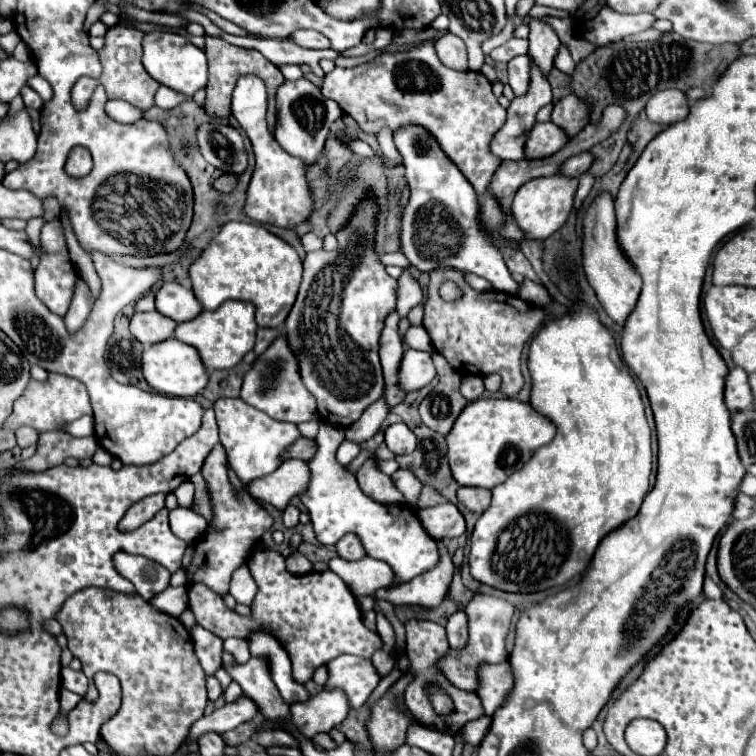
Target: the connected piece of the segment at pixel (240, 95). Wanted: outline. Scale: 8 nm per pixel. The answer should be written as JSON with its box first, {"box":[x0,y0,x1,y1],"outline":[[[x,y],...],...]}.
{"box":[231,75,313,239],"outline":[[[245,75],[237,81],[235,91],[233,91],[233,103],[231,111],[235,119],[239,121],[241,129],[247,133],[247,137],[253,143],[253,153],[255,153],[255,171],[247,189],[247,201],[245,201],[245,215],[259,223],[269,223],[275,227],[285,227],[293,229],[297,239],[301,239],[305,233],[309,233],[313,227],[309,223],[311,217],[311,199],[307,195],[305,187],[305,173],[307,165],[303,159],[297,159],[289,155],[287,151],[281,149],[281,145],[275,143],[267,121],[265,121],[265,111],[267,111],[267,89],[261,79],[253,75]]]}

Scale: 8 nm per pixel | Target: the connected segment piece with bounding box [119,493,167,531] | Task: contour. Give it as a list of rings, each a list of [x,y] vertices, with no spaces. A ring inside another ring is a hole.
[[[157,493],[157,495],[149,495],[137,503],[133,503],[125,517],[119,523],[121,531],[133,531],[137,527],[141,527],[145,521],[149,521],[157,511],[161,511],[165,507],[165,493]]]

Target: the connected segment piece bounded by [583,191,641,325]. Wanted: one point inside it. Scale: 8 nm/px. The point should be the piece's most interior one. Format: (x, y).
(615, 281)

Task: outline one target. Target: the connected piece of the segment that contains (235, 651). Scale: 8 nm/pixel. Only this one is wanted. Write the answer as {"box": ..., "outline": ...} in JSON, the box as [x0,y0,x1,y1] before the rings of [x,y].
{"box":[225,639,249,663],"outline":[[[227,639],[225,641],[225,651],[229,651],[233,655],[233,659],[237,659],[237,663],[247,663],[249,661],[249,645],[245,639]]]}

